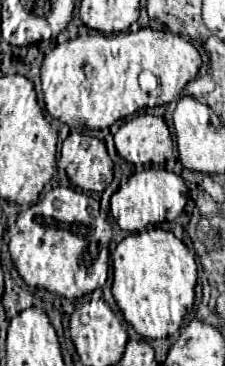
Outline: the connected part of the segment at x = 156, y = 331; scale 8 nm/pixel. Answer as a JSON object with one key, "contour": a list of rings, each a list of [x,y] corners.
{"contour":[[[148,227],[124,237],[112,253],[114,299],[124,319],[146,339],[164,339],[182,327],[186,313],[194,307],[196,261],[186,245],[170,231]]]}

